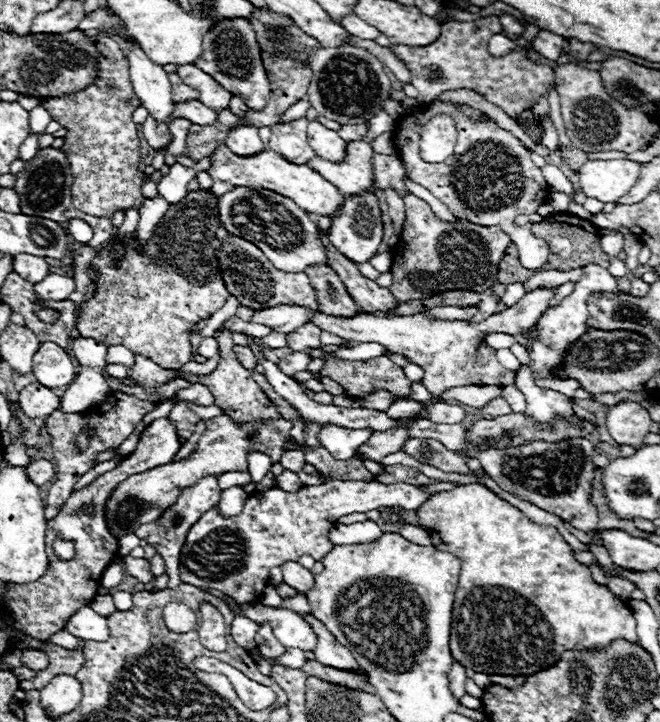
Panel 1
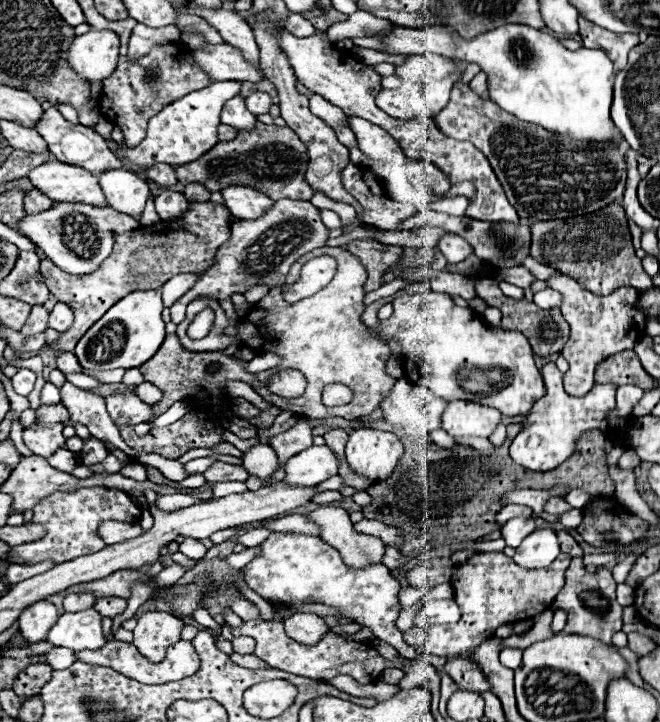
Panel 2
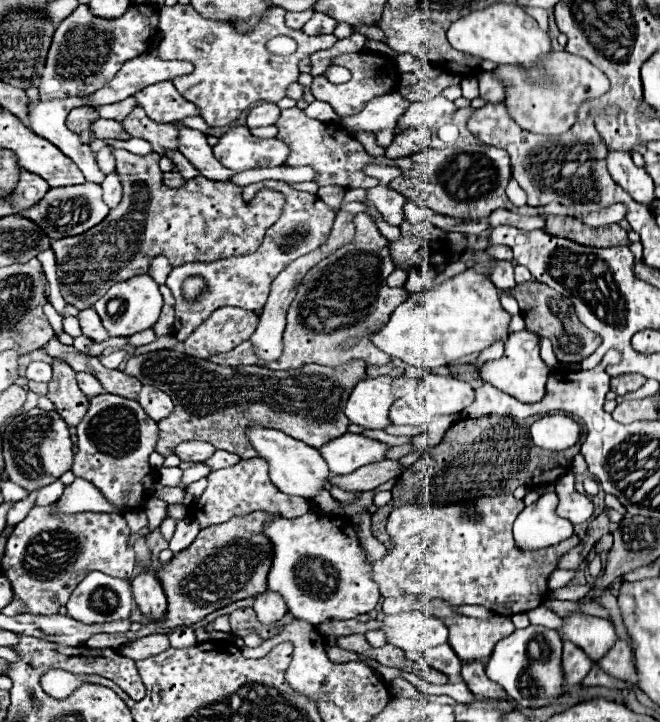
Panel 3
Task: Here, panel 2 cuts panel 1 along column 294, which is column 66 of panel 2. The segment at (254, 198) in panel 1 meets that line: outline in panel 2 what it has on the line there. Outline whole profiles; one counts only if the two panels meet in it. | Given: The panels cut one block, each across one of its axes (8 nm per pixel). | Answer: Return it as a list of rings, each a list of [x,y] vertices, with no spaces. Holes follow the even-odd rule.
[[[54,204],[50,210],[40,212],[38,216],[26,216],[18,222],[18,230],[40,246],[58,268],[78,276],[96,272],[98,266],[110,256],[114,236],[132,232],[136,228],[140,228],[140,224],[132,216],[116,212],[108,206],[90,208],[86,204]]]

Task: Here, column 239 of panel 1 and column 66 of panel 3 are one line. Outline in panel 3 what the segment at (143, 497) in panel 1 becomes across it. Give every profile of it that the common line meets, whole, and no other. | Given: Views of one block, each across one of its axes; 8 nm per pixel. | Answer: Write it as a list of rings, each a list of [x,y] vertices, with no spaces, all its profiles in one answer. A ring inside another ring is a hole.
[[[34,408],[30,412],[24,412],[6,426],[2,436],[4,436],[4,464],[8,480],[22,486],[28,492],[56,482],[74,464],[68,424],[54,410]]]

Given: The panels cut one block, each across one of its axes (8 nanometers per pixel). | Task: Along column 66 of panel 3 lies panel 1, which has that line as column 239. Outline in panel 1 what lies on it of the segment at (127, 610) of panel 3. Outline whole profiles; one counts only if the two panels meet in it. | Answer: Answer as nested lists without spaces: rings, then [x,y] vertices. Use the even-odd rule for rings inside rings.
[[[246,602],[238,604],[236,608],[240,610],[242,616],[254,620],[256,624],[268,622],[274,630],[274,636],[286,646],[286,648],[300,648],[306,652],[312,652],[318,644],[318,636],[310,628],[310,624],[296,612],[286,610],[286,608],[274,608],[274,606],[264,606],[262,602]]]

